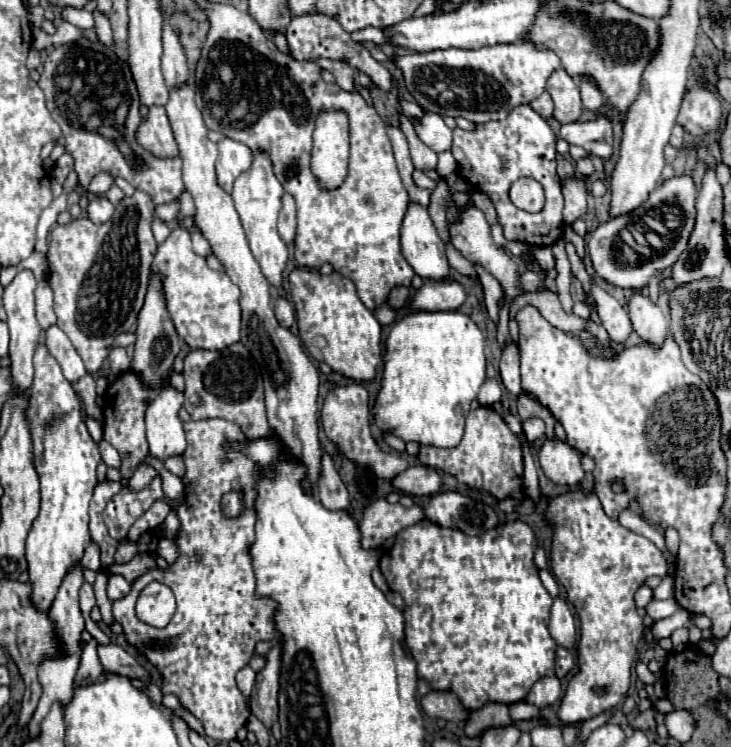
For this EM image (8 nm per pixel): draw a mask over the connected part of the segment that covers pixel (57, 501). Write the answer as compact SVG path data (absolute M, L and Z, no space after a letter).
M43 343L35 349L33 365L35 379L31 385L27 417L31 421L35 467L41 481L41 511L27 537L27 563L33 601L41 609L49 609L67 569L83 557L85 547L91 543L89 501L97 485L95 469L101 455L97 443L81 421L79 401L73 387L63 377L57 359Z

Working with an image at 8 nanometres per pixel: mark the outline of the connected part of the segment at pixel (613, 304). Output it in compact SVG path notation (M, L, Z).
M597 285L591 289L591 295L593 295L595 303L597 303L597 315L601 319L601 325L607 329L611 341L623 343L633 331L629 315L627 315L627 309L621 307L607 291L597 295L599 291L603 291L603 289L597 287Z

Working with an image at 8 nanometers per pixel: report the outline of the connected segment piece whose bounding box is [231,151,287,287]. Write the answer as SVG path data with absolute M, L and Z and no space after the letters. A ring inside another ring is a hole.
M253 151L253 163L251 163L249 171L241 173L235 179L231 197L233 197L235 209L241 217L241 225L245 229L251 253L259 261L261 271L267 277L267 281L275 287L281 285L281 273L287 263L287 247L277 233L277 215L281 209L281 195L283 195L283 187L277 181L277 177L273 175L273 163L271 163L269 155L265 155L263 151Z

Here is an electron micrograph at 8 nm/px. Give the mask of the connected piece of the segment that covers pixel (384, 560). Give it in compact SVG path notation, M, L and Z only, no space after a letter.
M423 519L407 529L403 529L401 533L397 533L397 543L395 547L387 553L387 557L383 555L379 561L381 573L385 575L391 591L397 591L403 601L403 615L405 615L405 643L413 655L413 659L417 661L417 673L419 677L423 677L433 689L437 691L451 691L455 693L463 705L469 711L477 711L487 703L519 703L527 697L527 693L531 691L531 687L543 679L543 677L553 677L555 675L555 653L557 653L557 643L551 639L549 631L547 631L547 621L549 621L549 609L553 605L553 597L547 593L547 589L543 587L541 579L539 579L539 571L533 563L533 555L537 549L537 539L531 531L531 527L523 521L507 521L503 525L497 525L495 529L489 529L487 533L483 533L481 537L467 537L463 531L457 529L441 529L435 523L429 523L429 519Z

